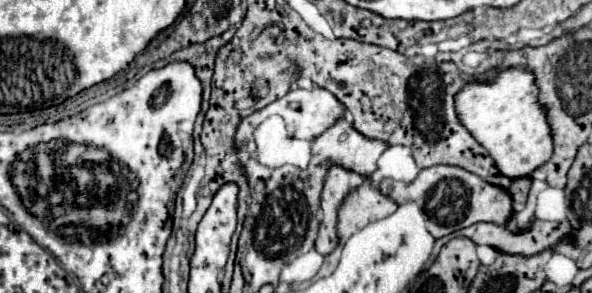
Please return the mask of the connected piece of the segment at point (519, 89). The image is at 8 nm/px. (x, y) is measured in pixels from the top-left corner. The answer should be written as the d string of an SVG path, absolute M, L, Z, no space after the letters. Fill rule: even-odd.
M505 69L501 71L493 81L489 83L469 83L463 87L463 91L457 95L457 113L461 123L469 129L469 133L487 149L487 153L493 157L497 169L501 175L509 179L529 177L537 167L547 163L553 155L553 141L551 141L551 129L545 119L545 109L537 101L537 87L535 77L531 71L525 69Z

